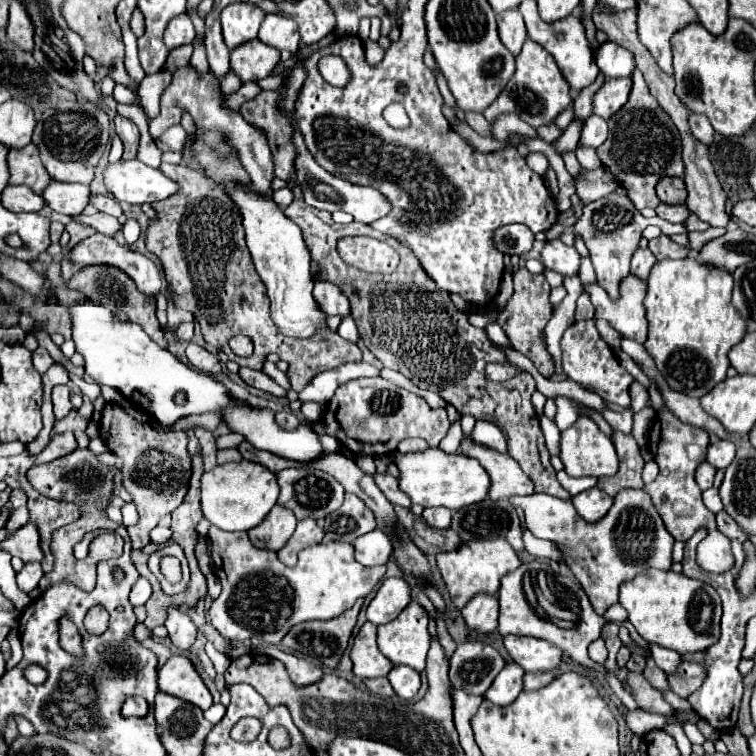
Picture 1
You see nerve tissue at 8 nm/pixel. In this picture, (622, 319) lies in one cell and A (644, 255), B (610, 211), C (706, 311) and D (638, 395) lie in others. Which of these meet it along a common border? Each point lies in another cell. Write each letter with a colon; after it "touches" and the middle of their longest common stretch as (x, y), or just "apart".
A: touches (637, 276)
B: touches (607, 292)
C: touches (645, 311)
D: apart

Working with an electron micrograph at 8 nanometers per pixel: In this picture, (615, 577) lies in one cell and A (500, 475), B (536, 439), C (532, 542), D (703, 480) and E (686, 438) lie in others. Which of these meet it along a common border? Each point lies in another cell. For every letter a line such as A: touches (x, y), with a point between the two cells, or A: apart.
A: touches (520, 495)
B: touches (551, 495)
C: touches (548, 540)
D: apart
E: touches (658, 513)

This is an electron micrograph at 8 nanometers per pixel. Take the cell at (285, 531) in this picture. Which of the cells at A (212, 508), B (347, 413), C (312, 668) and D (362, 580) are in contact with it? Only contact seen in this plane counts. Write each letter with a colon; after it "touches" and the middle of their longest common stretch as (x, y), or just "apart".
A: touches (262, 519)
B: apart
C: apart
D: touches (257, 546)

